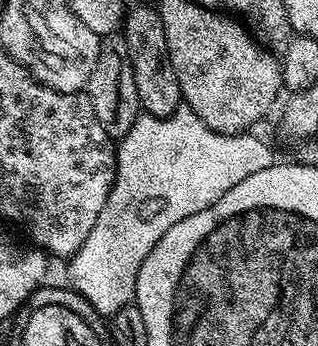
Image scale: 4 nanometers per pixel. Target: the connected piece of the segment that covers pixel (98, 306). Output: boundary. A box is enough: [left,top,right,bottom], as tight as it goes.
[66,106,273,318]

